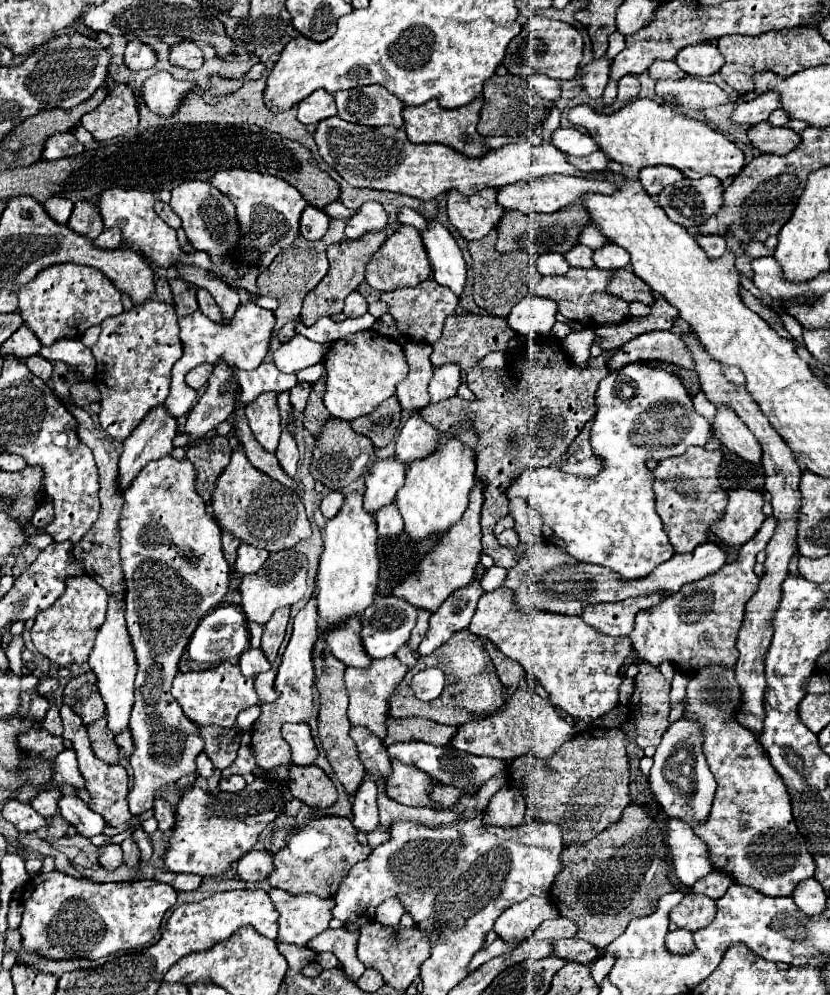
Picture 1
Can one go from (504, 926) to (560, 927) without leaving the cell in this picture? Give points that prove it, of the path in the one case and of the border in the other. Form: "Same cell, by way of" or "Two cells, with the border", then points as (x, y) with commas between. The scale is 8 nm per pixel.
Two cells, with the border (532, 938), (534, 932), (544, 922), (559, 918), (560, 916)

